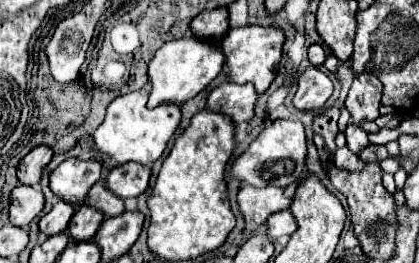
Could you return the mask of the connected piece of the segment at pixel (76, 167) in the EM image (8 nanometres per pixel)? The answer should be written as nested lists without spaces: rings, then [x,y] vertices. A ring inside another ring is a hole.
[[[68,158],[50,172],[50,190],[66,204],[78,208],[86,202],[88,190],[100,180],[100,162]]]

